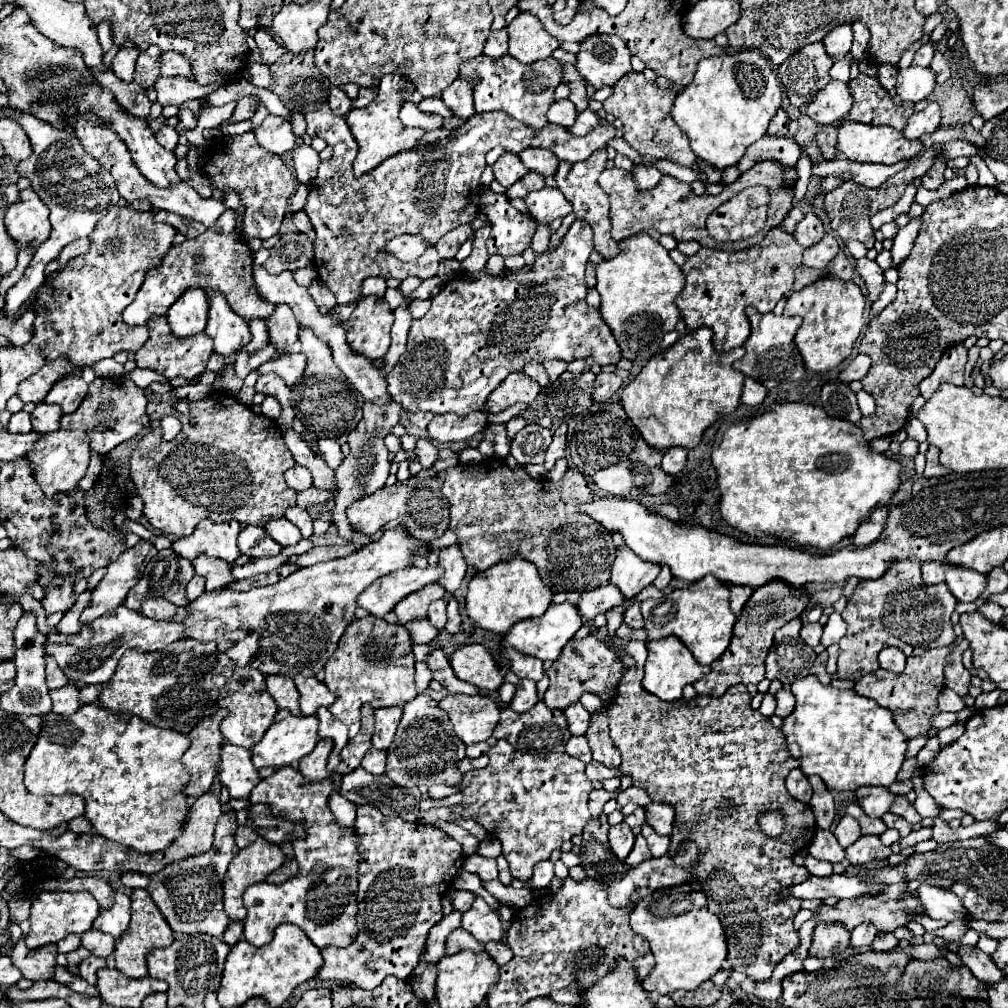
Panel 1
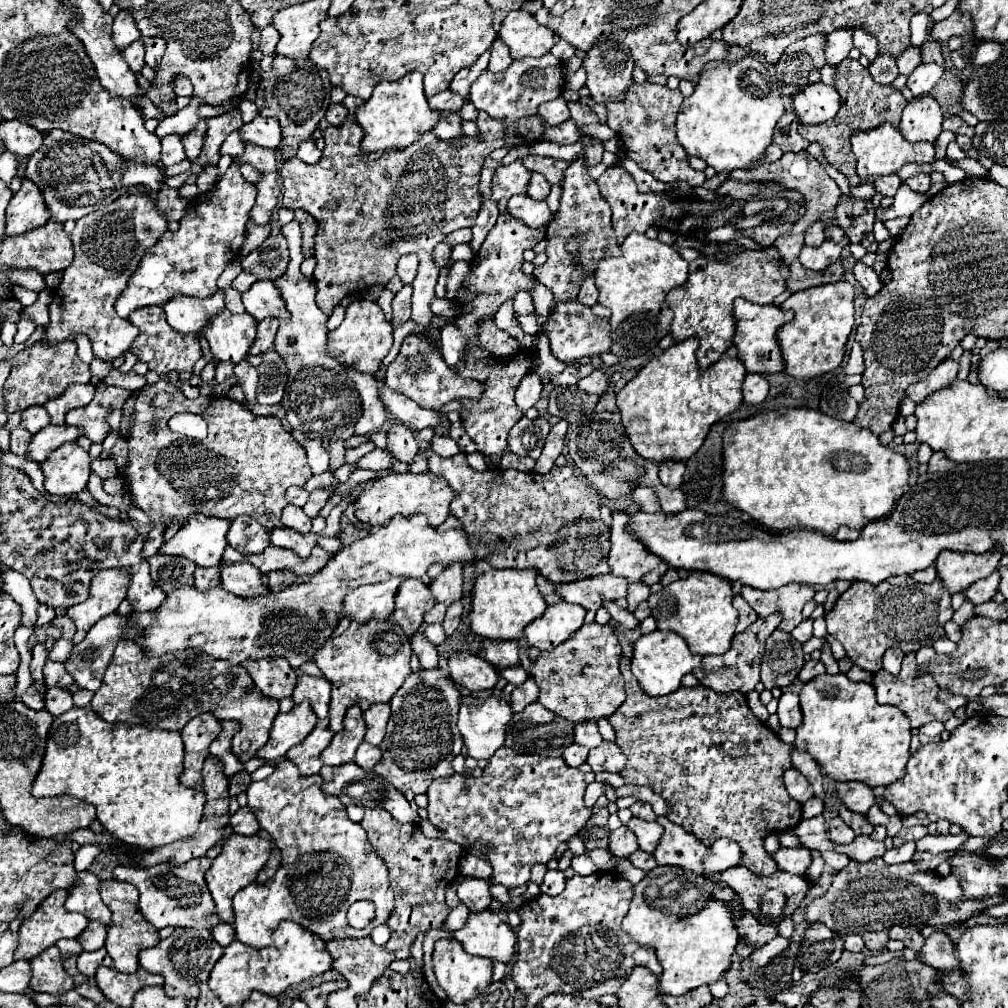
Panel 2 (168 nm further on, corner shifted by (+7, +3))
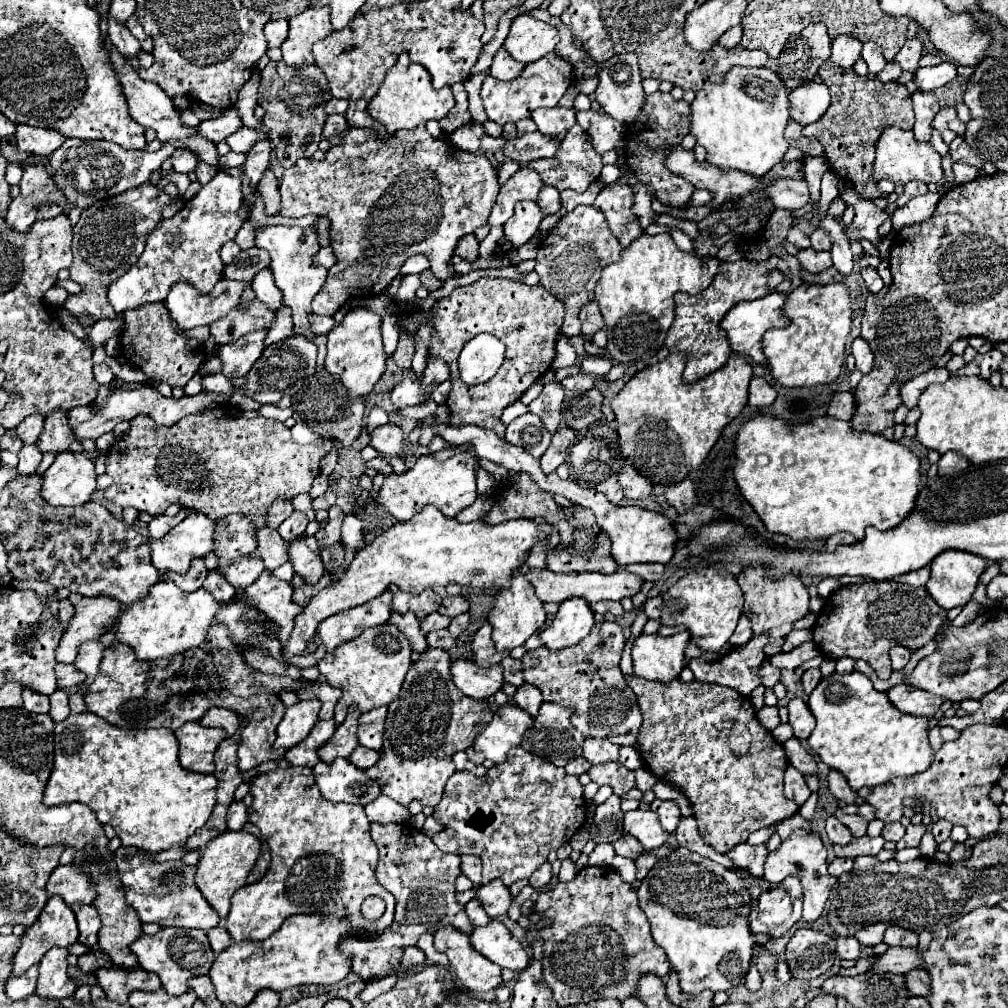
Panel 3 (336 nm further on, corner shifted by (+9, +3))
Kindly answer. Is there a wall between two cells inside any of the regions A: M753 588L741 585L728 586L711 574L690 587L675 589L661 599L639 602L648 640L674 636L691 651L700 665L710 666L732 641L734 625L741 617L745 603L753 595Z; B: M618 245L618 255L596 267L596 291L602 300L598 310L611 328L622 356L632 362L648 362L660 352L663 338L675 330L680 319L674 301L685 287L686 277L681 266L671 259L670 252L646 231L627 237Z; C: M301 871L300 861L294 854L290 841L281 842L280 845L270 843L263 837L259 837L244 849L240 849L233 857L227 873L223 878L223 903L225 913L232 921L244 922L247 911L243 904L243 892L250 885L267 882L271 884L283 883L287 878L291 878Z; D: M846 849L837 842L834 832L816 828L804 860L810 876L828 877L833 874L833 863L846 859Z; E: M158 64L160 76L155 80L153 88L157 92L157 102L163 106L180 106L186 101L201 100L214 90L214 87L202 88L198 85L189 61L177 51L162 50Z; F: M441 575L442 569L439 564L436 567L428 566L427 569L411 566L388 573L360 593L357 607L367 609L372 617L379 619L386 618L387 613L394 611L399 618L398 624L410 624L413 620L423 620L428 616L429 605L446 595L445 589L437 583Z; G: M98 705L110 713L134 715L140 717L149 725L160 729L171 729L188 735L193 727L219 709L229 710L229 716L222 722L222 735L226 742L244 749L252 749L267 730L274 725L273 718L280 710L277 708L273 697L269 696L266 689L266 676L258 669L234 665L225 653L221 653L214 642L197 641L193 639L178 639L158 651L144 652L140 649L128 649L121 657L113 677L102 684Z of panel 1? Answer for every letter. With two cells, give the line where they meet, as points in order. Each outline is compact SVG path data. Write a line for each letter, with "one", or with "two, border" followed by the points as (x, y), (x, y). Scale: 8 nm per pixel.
A: two, border (729, 586), (729, 606), (737, 618)
B: one
C: two, border (280, 845), (279, 847), (284, 855), (284, 859), (266, 877), (266, 881)
D: two, border (806, 853), (817, 859), (827, 860), (831, 864)
E: two, border (160, 76), (184, 75), (192, 78)
F: two, border (436, 583), (425, 584), (410, 592), (393, 610)
G: one

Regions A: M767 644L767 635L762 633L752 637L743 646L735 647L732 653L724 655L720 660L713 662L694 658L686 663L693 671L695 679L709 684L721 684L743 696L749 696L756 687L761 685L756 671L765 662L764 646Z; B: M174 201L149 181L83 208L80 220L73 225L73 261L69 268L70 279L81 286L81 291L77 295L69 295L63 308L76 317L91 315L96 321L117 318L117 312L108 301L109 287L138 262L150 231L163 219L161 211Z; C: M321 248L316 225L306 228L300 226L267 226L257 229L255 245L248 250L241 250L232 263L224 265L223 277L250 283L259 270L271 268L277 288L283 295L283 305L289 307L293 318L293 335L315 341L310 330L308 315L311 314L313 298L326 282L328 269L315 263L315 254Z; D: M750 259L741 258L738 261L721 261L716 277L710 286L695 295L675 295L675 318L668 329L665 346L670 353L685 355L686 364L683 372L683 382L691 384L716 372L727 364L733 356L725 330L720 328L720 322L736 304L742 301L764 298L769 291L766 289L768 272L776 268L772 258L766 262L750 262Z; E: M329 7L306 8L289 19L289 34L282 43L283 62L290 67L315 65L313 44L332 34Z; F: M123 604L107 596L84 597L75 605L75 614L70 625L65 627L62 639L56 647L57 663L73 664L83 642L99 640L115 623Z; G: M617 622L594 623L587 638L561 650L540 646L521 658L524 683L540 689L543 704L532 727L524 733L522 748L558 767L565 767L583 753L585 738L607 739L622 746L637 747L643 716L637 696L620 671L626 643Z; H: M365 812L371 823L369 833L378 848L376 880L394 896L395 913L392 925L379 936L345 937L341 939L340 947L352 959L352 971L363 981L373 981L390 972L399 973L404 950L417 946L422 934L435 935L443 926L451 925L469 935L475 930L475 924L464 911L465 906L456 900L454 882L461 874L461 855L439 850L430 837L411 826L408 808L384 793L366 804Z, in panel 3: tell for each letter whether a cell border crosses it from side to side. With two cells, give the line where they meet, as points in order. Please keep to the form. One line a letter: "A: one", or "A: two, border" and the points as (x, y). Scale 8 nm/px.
A: one
B: one
C: two, border (255, 245), (268, 255), (269, 266)
D: one
E: one
F: one
G: two, border (543, 702), (555, 702), (570, 708), (572, 713), (569, 721), (585, 737)
H: two, border (371, 823), (390, 823), (408, 823)

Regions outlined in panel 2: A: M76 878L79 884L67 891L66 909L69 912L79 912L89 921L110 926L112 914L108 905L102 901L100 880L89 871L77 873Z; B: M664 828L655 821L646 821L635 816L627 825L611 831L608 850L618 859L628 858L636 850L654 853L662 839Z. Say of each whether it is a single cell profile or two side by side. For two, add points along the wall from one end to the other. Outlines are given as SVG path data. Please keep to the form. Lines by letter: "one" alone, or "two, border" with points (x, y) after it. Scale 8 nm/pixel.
A: one
B: two, border (627, 825), (635, 836), (639, 849)

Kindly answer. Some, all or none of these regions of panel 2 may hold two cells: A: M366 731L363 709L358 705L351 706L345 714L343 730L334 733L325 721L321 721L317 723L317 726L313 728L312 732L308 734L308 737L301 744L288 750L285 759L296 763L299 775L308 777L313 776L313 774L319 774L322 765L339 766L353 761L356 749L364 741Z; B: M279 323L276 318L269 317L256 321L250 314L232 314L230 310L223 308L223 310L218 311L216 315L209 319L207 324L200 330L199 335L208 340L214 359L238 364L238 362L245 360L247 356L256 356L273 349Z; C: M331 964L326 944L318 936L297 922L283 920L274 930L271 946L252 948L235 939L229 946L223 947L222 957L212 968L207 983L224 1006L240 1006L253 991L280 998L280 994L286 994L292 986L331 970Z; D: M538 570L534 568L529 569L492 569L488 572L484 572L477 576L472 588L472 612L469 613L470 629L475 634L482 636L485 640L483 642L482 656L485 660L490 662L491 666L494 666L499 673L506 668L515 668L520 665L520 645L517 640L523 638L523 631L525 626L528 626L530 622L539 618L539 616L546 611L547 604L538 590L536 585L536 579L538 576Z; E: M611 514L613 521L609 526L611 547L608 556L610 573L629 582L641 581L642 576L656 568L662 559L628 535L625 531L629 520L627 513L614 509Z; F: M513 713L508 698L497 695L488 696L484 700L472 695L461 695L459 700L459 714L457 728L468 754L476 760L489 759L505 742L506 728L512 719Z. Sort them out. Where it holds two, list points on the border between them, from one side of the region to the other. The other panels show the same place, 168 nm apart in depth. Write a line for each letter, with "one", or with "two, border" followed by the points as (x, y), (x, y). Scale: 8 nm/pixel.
A: two, border (334, 733), (329, 743), (320, 753), (319, 757), (323, 764)
B: two, border (259, 321), (255, 337), (249, 345), (247, 355)
C: one
D: two, border (485, 639), (501, 640), (516, 641)
E: one
F: one

